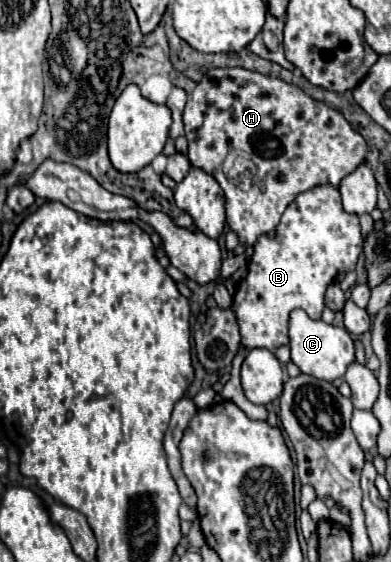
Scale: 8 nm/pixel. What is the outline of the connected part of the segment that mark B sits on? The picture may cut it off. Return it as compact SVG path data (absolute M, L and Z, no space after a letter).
M323 185L307 193L301 193L283 213L275 237L259 237L255 253L249 261L249 273L239 283L237 293L233 295L233 311L241 329L241 345L245 349L265 347L275 353L281 345L289 345L289 313L293 309L303 309L311 319L321 319L325 309L325 291L335 281L337 273L343 269L355 269L355 263L361 255L361 229L359 217L349 215L341 207L341 195L335 187Z

